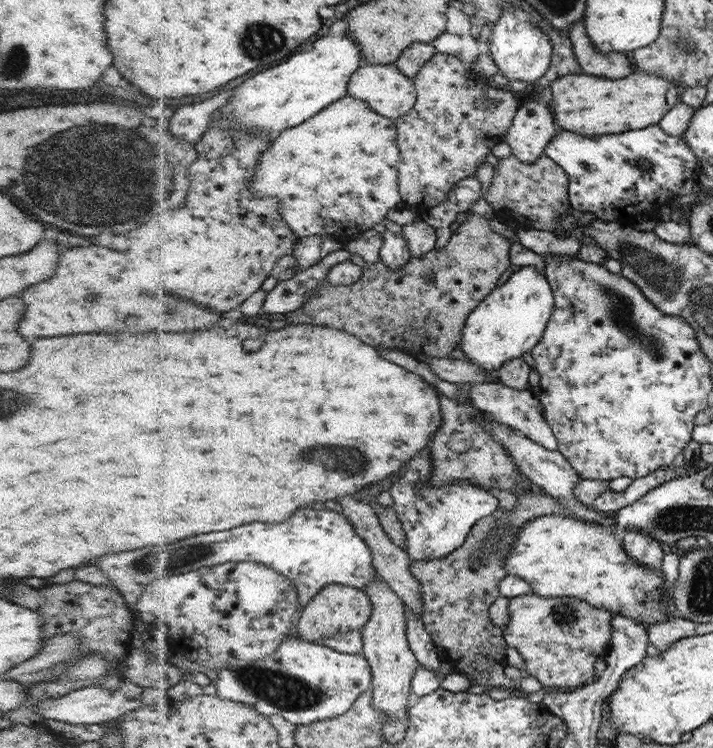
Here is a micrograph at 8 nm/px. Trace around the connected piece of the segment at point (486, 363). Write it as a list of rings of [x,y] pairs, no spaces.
[[[534,265],[522,266],[492,289],[467,318],[459,350],[470,363],[482,370],[497,372],[504,362],[524,358],[539,345],[554,308],[555,294],[545,278],[545,272],[538,273]]]

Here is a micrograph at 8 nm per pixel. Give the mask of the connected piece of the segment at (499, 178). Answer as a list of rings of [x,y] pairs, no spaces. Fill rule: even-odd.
[[[546,153],[532,164],[520,162],[514,154],[498,159],[492,184],[484,199],[494,211],[504,212],[508,218],[530,226],[530,229],[555,232],[561,226],[561,215],[572,212],[566,171]]]

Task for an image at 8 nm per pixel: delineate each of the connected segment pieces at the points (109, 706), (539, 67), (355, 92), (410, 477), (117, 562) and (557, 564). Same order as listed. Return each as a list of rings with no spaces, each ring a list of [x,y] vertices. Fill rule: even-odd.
[[[124,681],[115,692],[109,692],[106,688],[96,684],[87,684],[82,689],[70,692],[57,700],[46,700],[37,703],[37,713],[41,720],[52,719],[69,724],[99,724],[122,718],[123,714],[141,708],[149,698],[146,690],[138,684]]]
[[[510,4],[506,6],[505,12],[498,18],[492,31],[492,43],[489,45],[488,54],[502,72],[504,78],[510,82],[522,80],[522,82],[537,81],[550,67],[550,57],[552,57],[552,42],[550,38],[538,30],[534,22],[528,22],[523,18],[523,13],[512,9]]]
[[[363,64],[362,68],[356,71],[352,81],[350,81],[350,95],[365,100],[380,114],[391,119],[404,117],[416,104],[416,97],[419,92],[416,90],[412,78],[408,78],[398,64]]]
[[[431,448],[420,450],[412,460],[408,461],[408,471],[401,478],[400,483],[392,488],[395,498],[395,508],[404,524],[404,538],[406,551],[411,559],[425,561],[434,558],[444,558],[452,551],[463,548],[468,533],[476,521],[487,517],[499,508],[498,499],[494,493],[475,486],[468,481],[454,481],[449,486],[429,488],[426,483],[432,472]]]
[[[302,508],[290,520],[278,524],[254,522],[236,530],[194,536],[172,546],[146,546],[142,550],[108,554],[100,560],[99,567],[134,612],[140,595],[152,580],[166,580],[174,574],[189,573],[227,562],[248,561],[266,564],[290,578],[300,590],[300,612],[328,585],[345,584],[366,591],[381,576],[376,569],[370,543],[360,535],[356,525],[352,524],[352,519],[342,511],[316,508]]]
[[[547,515],[534,518],[520,528],[513,543],[513,550],[504,558],[504,567],[508,574],[518,575],[530,585],[531,592],[542,595],[544,598],[568,597],[582,598],[586,602],[599,608],[604,608],[613,614],[622,614],[626,618],[632,618],[634,622],[642,622],[647,628],[656,622],[668,620],[670,614],[677,614],[673,610],[672,594],[664,585],[664,573],[661,568],[644,567],[642,563],[636,564],[636,559],[630,557],[623,543],[616,538],[613,521],[594,523],[574,517],[562,515]]]

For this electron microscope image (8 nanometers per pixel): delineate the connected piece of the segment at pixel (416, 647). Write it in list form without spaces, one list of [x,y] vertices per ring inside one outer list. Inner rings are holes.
[[[404,605],[404,616],[407,619],[408,642],[418,656],[420,666],[428,670],[438,669],[442,660],[435,650],[436,644],[427,633],[424,623],[406,605]]]

